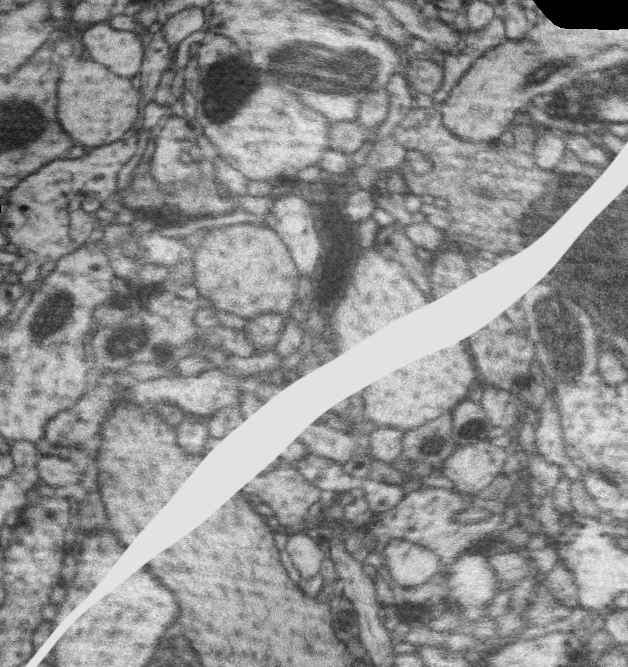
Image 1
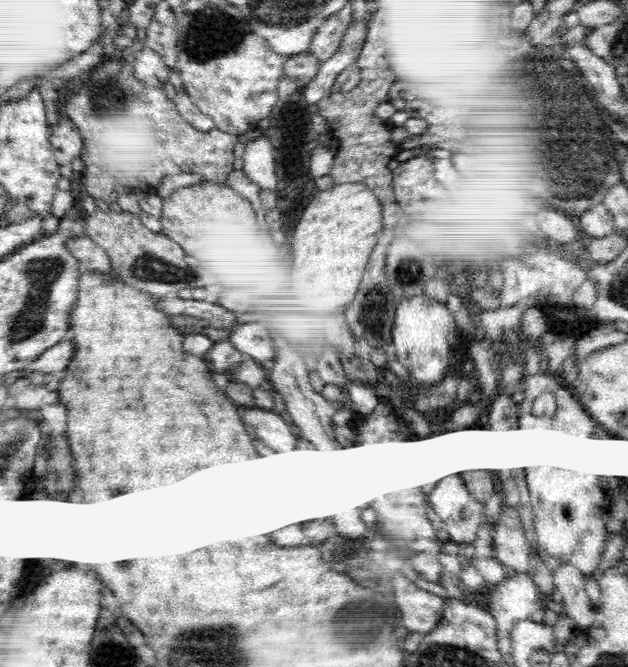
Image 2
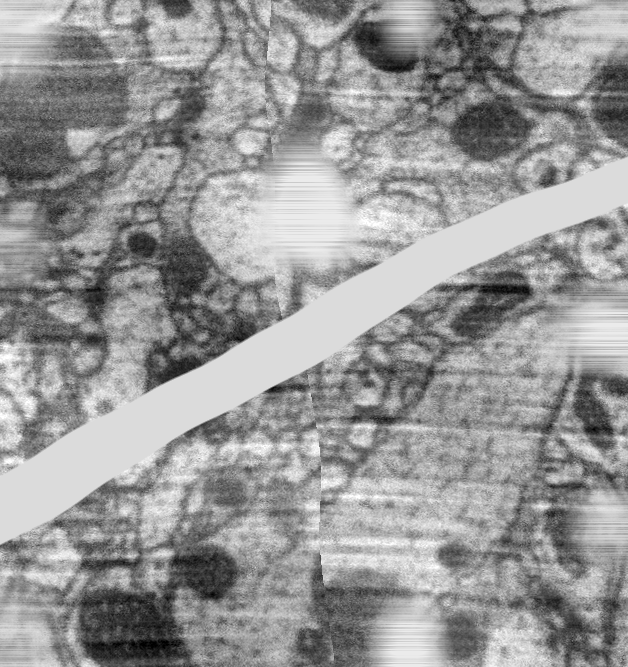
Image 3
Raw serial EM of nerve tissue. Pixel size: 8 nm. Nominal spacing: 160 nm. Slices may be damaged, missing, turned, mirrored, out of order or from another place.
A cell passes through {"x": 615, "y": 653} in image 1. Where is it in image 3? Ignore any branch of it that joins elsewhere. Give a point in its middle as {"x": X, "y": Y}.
{"x": 5, "y": 429}

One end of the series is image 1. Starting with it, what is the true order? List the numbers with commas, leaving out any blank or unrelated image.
1, 2, 3

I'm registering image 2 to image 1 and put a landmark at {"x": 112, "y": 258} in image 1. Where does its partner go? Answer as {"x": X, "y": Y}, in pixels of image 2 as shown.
{"x": 100, "y": 206}

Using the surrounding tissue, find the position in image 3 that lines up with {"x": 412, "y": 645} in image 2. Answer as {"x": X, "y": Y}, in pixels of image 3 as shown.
{"x": 168, "y": 602}

